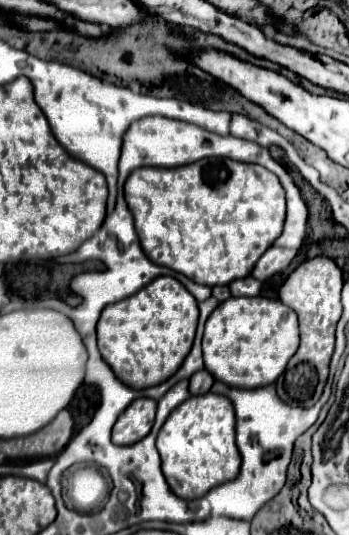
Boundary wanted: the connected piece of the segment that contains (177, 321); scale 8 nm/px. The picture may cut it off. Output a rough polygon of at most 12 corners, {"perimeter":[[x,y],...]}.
{"perimeter":[[158,277],[102,311],[98,349],[146,389],[190,353],[198,301]]}

